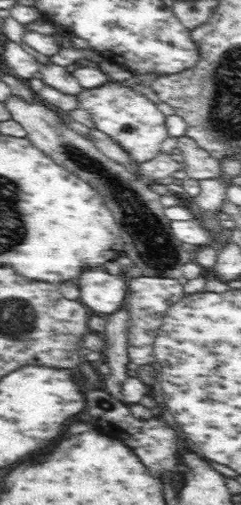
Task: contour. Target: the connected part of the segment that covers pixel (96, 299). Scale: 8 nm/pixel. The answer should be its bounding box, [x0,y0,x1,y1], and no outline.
[76,266,127,316]

